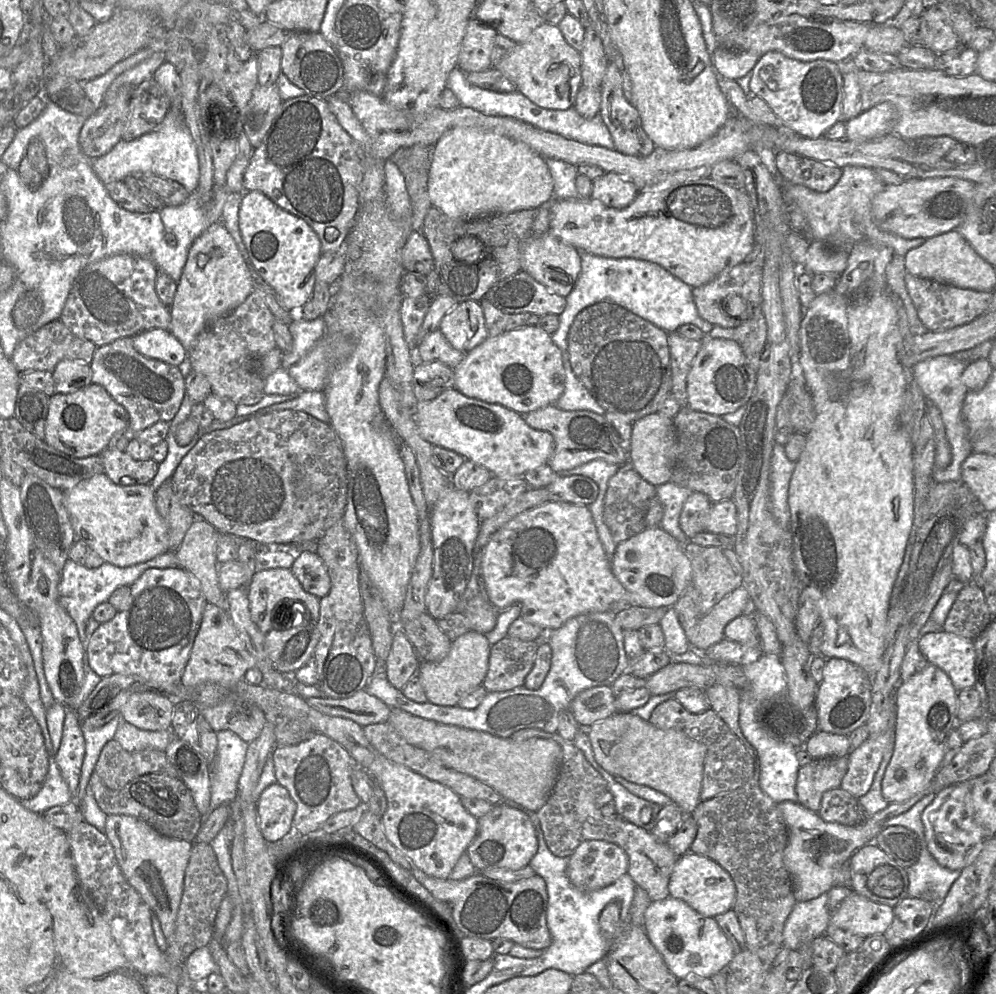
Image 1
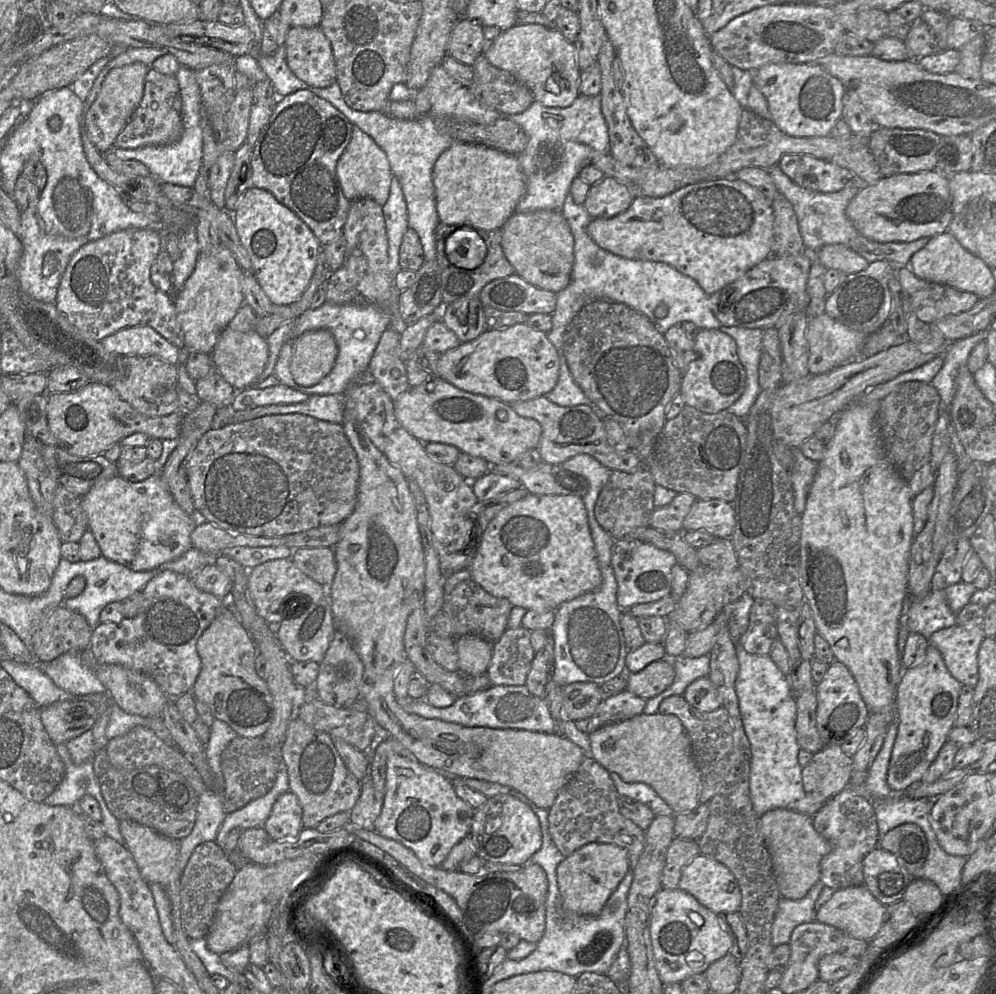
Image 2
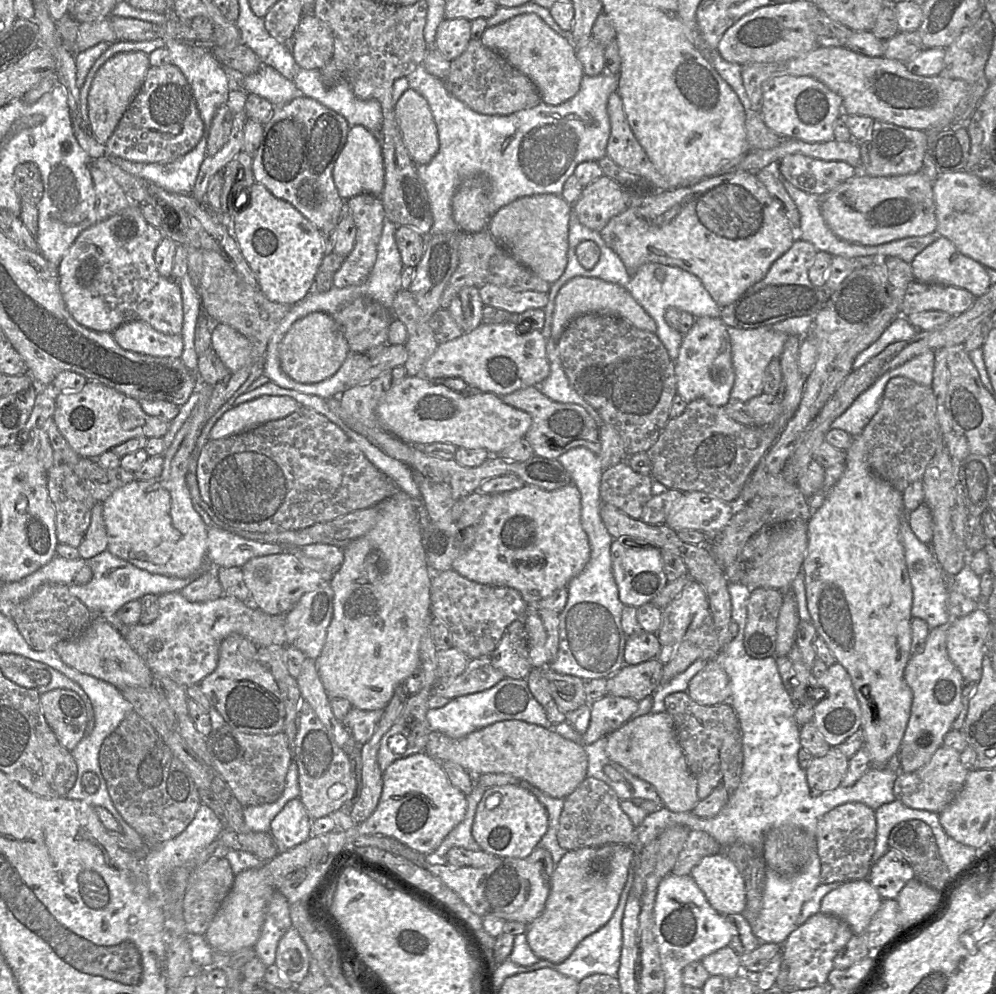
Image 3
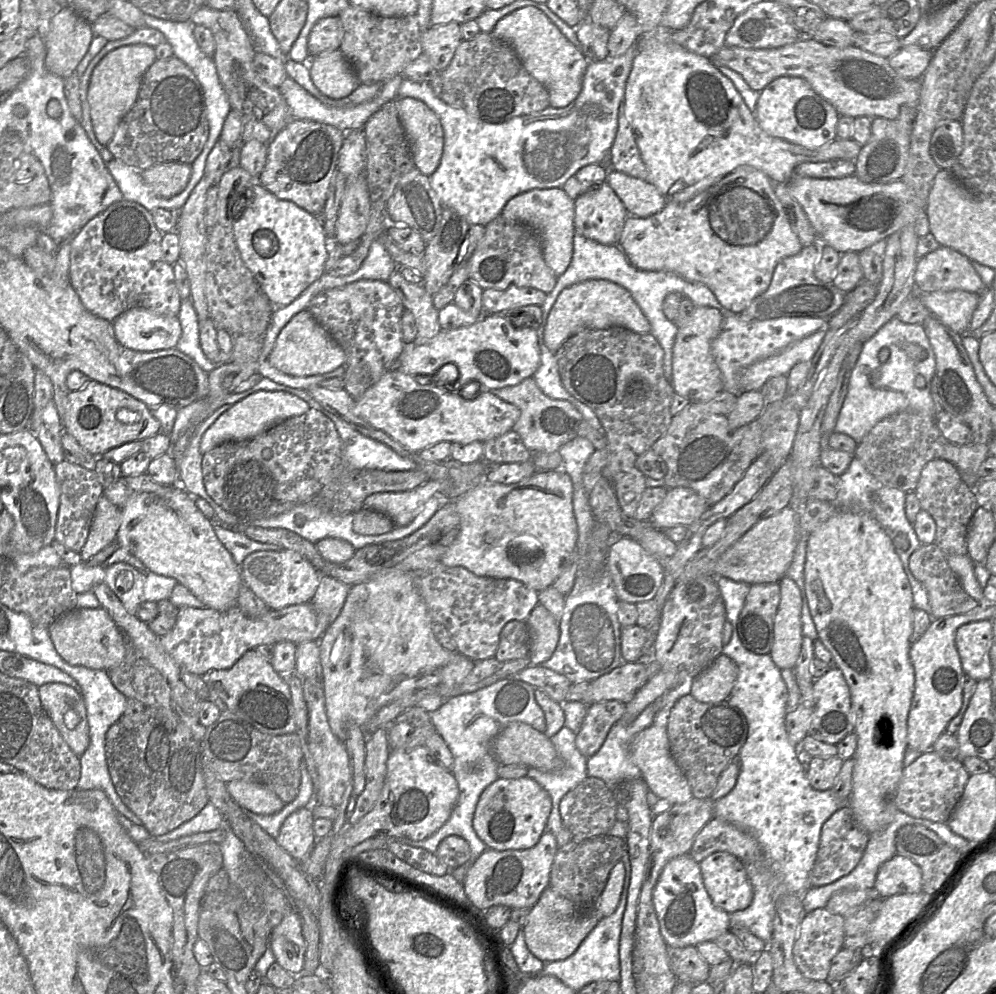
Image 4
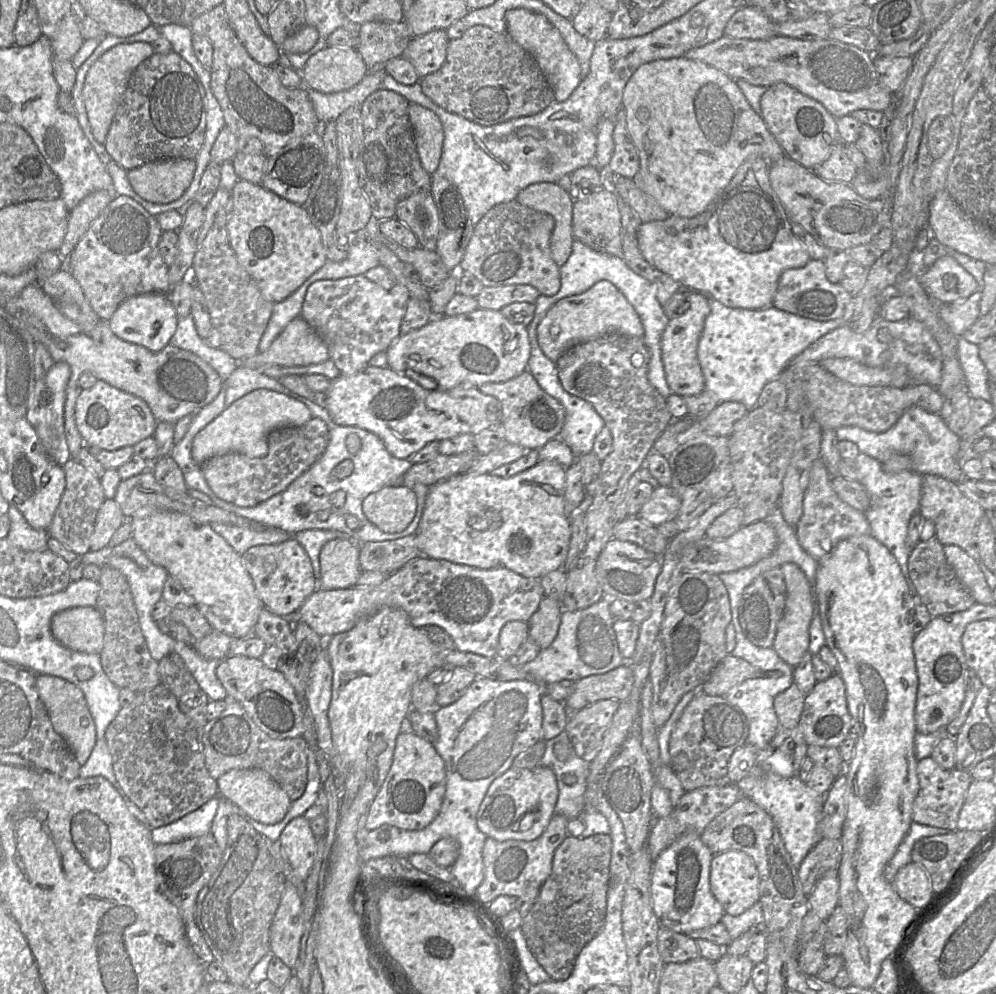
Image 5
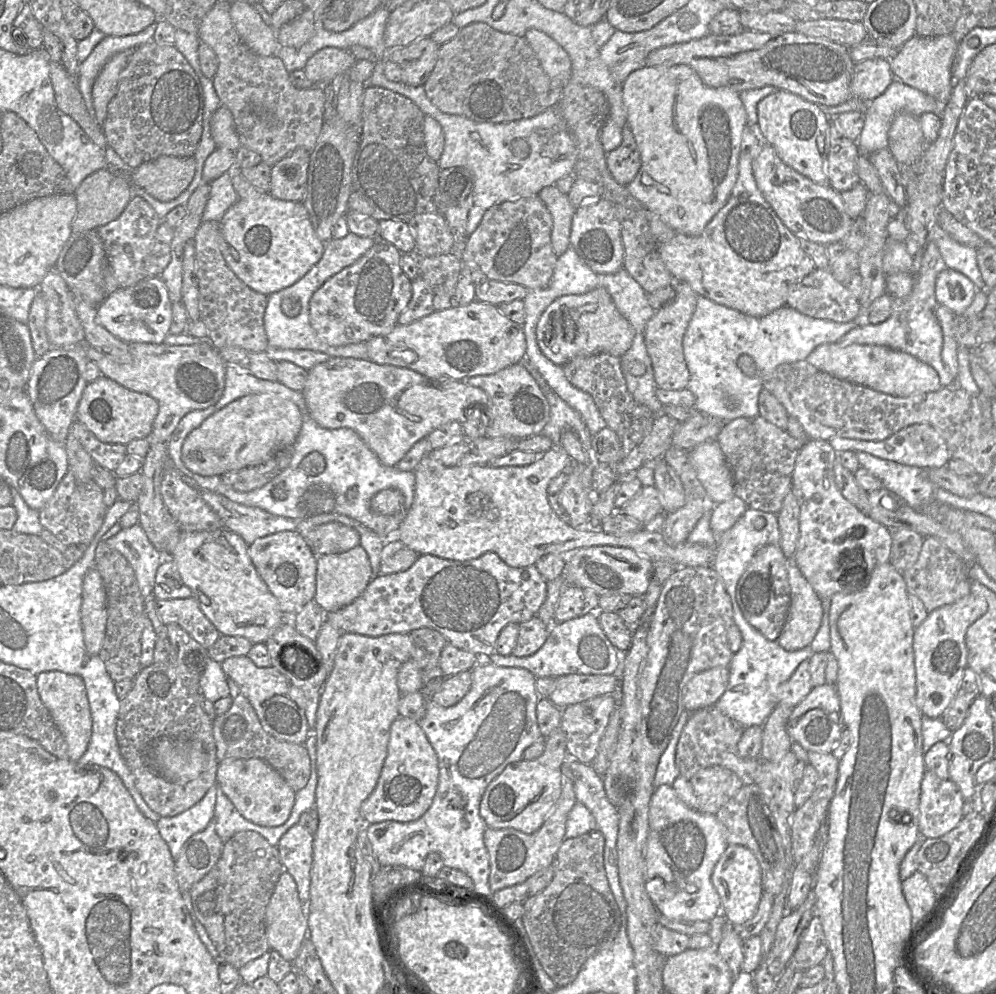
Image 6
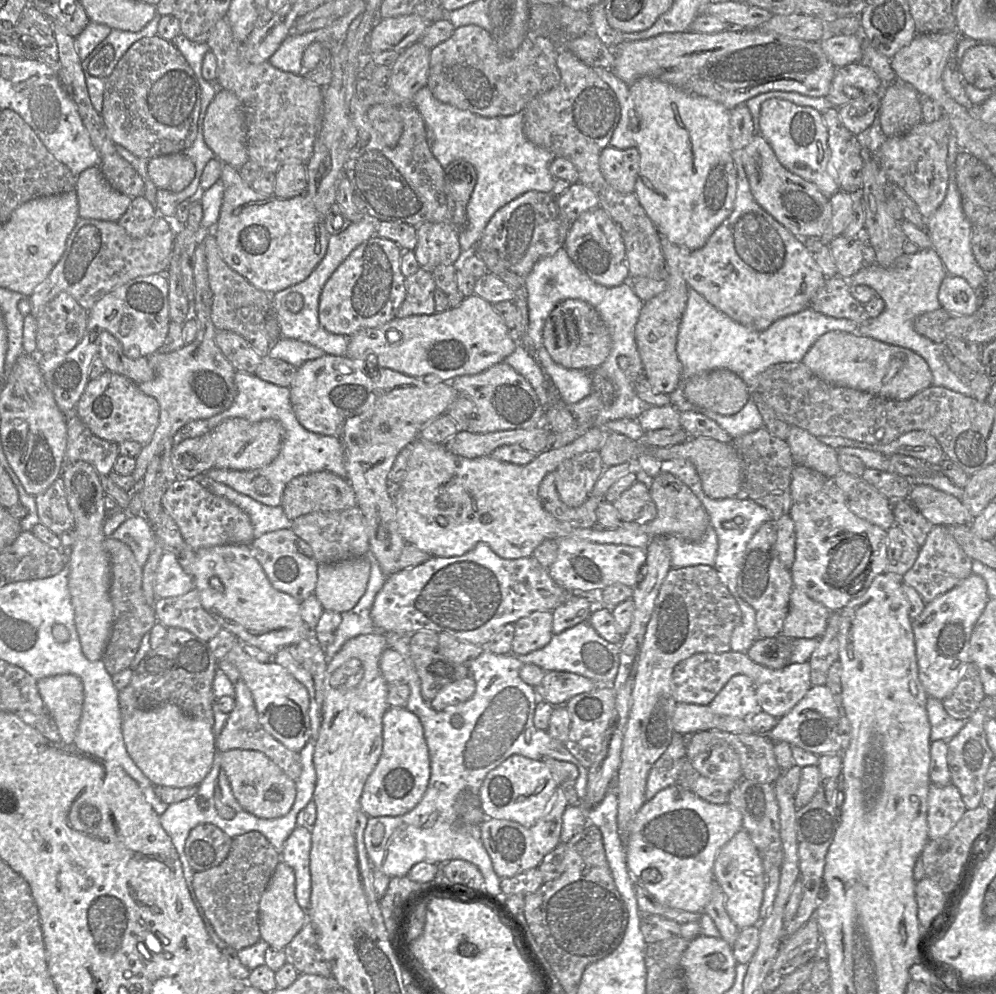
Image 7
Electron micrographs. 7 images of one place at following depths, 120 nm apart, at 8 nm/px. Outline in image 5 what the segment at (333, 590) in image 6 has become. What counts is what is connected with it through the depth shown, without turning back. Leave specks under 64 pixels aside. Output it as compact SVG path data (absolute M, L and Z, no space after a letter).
M337 538L321 548L318 589L336 590L356 585L362 574L359 546L349 538Z

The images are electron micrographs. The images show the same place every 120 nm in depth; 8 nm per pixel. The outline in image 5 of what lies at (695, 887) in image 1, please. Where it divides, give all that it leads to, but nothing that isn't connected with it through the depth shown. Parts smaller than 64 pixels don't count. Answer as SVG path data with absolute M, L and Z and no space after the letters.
M728 850L714 855L709 881L726 914L738 916L759 901L759 873L745 852Z

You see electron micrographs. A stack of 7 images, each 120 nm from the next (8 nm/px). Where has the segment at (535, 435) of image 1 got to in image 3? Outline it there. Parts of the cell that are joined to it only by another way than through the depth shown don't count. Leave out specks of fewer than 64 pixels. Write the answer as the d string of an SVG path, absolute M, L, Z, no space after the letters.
M423 374L392 381L377 407L377 417L385 431L407 443L423 446L446 442L457 448L485 449L491 455L498 455L524 437L532 424L527 412L505 404L493 393L472 389L459 392L428 380Z

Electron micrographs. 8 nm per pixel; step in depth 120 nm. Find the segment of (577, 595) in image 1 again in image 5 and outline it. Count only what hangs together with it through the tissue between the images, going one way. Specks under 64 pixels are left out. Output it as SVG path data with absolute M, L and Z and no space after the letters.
M553 461L537 464L512 477L502 478L491 473L459 474L429 487L418 528L414 533L422 556L479 569L503 566L523 577L541 579L563 567L570 546L570 518L565 513L564 493L566 469Z

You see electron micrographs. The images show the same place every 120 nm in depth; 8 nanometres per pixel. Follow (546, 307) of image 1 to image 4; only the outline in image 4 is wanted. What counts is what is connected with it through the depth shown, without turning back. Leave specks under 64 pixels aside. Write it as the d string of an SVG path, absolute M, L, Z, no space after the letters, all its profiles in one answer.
M509 287L506 290L483 289L482 306L486 313L503 314L513 308L539 305L547 294L530 287Z

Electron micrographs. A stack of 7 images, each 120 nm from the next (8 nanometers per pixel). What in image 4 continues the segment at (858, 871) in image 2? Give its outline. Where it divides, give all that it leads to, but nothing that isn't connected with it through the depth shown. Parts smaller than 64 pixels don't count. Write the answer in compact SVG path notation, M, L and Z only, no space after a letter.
M849 805L834 812L821 829L818 852L809 873L811 887L833 883L851 873L861 860L868 840L869 834L856 822Z

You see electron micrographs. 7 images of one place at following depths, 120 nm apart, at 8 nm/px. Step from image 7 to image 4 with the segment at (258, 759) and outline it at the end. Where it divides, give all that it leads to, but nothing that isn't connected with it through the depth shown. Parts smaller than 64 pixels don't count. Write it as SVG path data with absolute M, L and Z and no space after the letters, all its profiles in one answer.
M245 780L226 783L226 789L233 800L243 809L259 815L278 813L285 803L268 787Z

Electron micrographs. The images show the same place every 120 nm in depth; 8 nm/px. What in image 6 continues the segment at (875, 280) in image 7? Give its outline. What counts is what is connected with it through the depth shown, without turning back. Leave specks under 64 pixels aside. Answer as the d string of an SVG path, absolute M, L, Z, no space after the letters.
M934 241L926 246L918 274L914 275L911 292L905 297L891 296L891 315L879 323L858 324L838 340L840 346L851 344L881 345L894 350L906 352L918 360L929 364L938 374L942 387L957 386L956 378L946 369L942 357L942 330L936 318L935 309L939 304L935 296L937 275L946 268L946 264Z

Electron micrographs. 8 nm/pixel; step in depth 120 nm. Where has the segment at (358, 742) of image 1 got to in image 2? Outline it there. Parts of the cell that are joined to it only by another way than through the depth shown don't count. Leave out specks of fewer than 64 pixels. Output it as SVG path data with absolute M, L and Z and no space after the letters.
M388 755L383 805L374 831L400 842L425 864L438 867L453 846L470 834L474 814L475 809L457 796L448 775L421 764L414 756Z

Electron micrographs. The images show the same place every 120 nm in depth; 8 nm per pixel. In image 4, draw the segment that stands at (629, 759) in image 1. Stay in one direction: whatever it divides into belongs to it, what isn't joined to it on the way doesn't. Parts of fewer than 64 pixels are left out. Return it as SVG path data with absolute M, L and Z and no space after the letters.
M652 724L636 734L629 745L629 756L640 769L649 790L659 799L684 804L694 797L687 777L671 754L667 727Z

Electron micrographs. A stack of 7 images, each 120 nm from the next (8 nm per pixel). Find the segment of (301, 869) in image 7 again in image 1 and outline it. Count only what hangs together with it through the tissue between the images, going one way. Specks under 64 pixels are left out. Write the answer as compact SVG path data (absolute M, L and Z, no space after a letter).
M278 783L269 785L256 801L259 828L267 843L291 832L296 803L288 790Z

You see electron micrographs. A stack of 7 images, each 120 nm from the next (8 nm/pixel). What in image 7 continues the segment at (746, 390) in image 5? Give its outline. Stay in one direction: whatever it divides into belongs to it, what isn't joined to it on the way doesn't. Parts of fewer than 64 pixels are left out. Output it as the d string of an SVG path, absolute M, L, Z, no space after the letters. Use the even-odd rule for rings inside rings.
M688 289L688 300L679 325L676 352L682 364L680 382L669 394L671 405L679 412L692 411L715 421L732 439L754 432L764 426L763 418L750 396L753 379L770 366L784 362L801 362L810 347L825 333L853 333L858 324L844 318L834 318L814 311L811 307L775 321L764 331L751 330L711 305L694 289ZM716 369L726 369L739 376L749 388L749 400L736 414L723 416L690 403L684 396L686 383L695 375Z

